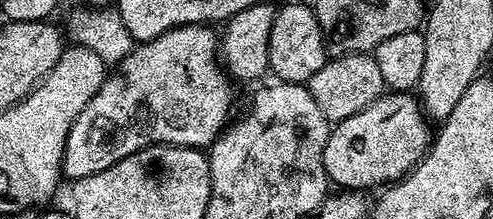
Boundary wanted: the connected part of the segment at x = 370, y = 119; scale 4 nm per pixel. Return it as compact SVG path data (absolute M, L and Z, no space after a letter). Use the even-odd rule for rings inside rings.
M389 91L370 102L370 106L358 110L358 114L350 114L350 118L339 121L329 131L326 150L322 154L329 181L340 190L369 190L368 188L374 187L375 184L384 186L389 182L404 179L429 150L434 136L431 131L428 133L428 127L430 121L424 115L419 99L412 92Z

